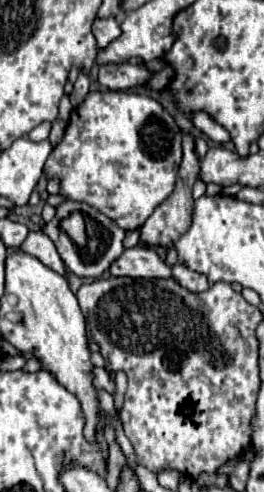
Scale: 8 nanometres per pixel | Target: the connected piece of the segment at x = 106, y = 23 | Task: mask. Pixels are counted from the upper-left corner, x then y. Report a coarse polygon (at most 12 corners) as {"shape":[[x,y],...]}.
{"shape":[[96,18],[92,34],[104,48],[120,36],[116,18]]}

